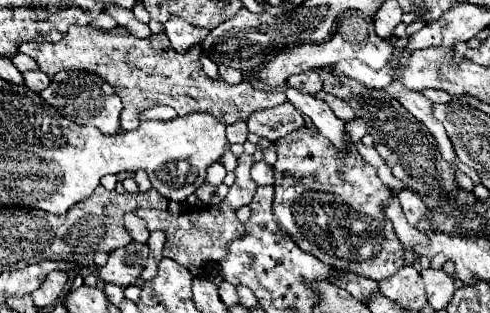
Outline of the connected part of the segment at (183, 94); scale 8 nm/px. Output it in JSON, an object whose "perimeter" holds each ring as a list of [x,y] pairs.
{"perimeter":[[[71,27],[59,43],[21,43],[21,53],[37,61],[39,69],[53,77],[59,71],[89,71],[105,79],[123,101],[121,127],[131,131],[137,127],[137,115],[153,105],[169,105],[179,117],[195,111],[211,113],[221,123],[229,125],[239,119],[247,119],[257,109],[269,109],[285,101],[283,91],[263,91],[253,87],[249,81],[239,85],[227,85],[223,79],[213,81],[205,75],[199,63],[199,47],[181,55],[177,53],[167,35],[149,35],[147,39],[135,39],[123,27],[111,31],[97,31],[91,27]]]}

